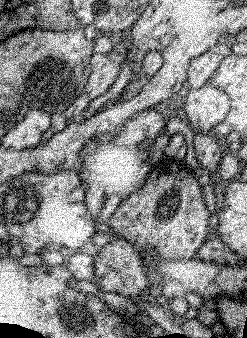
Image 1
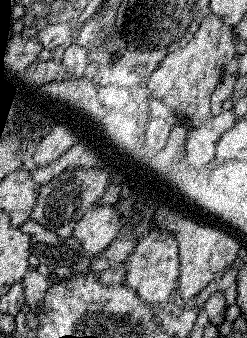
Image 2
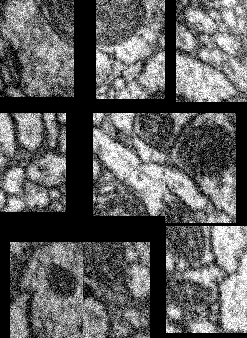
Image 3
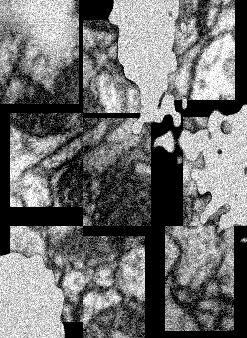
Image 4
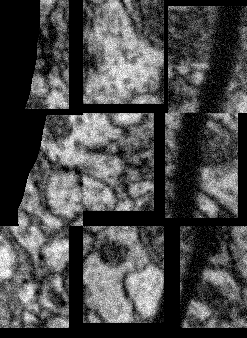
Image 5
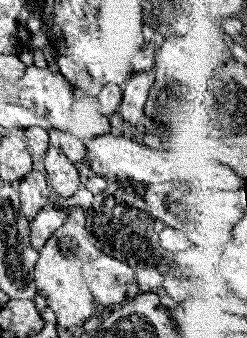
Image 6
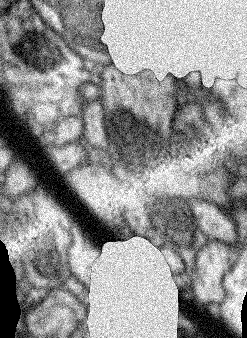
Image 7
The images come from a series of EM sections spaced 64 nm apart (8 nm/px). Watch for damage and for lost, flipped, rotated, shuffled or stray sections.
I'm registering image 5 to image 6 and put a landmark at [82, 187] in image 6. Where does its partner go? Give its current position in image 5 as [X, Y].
[117, 199]

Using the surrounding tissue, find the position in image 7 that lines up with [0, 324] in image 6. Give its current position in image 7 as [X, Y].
[36, 323]

